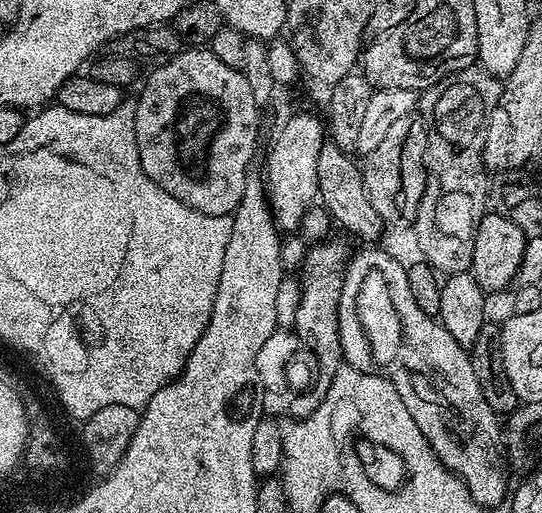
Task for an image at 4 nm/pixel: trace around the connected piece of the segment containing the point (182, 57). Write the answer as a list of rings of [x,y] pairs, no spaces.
[[[184,48],[168,64],[155,66],[149,71],[150,74],[141,83],[142,91],[134,102],[134,123],[136,124],[136,144],[140,152],[140,164],[144,172],[164,192],[176,196],[185,206],[190,206],[193,210],[199,210],[205,214],[228,214],[233,215],[234,209],[240,204],[240,196],[244,196],[244,184],[248,175],[251,173],[250,161],[254,158],[254,149],[258,146],[258,110],[260,104],[252,96],[252,88],[248,88],[248,80],[242,74],[241,70],[228,68],[221,60],[216,60],[216,56],[208,48]]]

